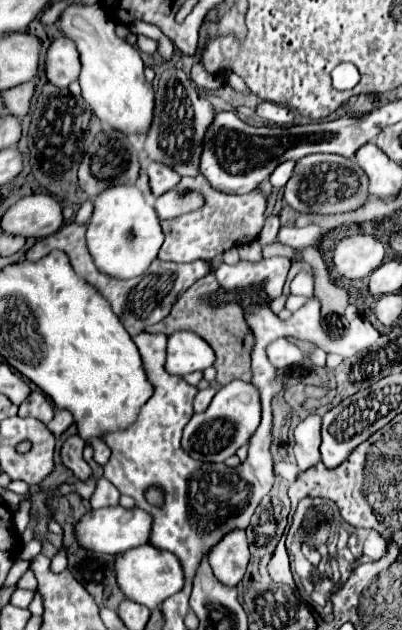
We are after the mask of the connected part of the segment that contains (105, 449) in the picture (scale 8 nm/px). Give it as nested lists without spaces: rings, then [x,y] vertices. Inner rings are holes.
[[[91,440],[93,442],[93,448],[95,448],[95,454],[93,454],[93,458],[95,458],[95,462],[97,464],[107,464],[107,460],[109,460],[109,454],[111,454],[111,450],[109,450],[109,446],[103,442],[103,440]]]

